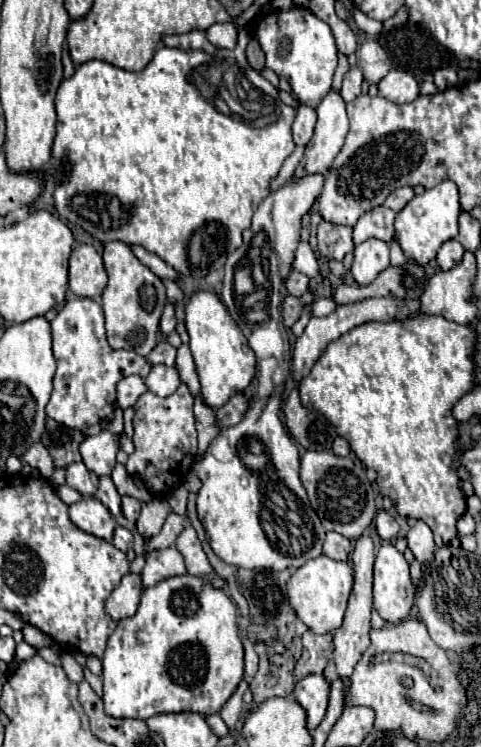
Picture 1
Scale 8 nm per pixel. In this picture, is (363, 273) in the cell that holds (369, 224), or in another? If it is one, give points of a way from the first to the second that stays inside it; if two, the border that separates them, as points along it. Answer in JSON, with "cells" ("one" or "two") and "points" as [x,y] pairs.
{"cells":"two","points":[[354,247],[359,246],[359,244],[362,244],[363,242],[365,242],[365,240],[368,240],[369,238],[376,238],[388,244]]}

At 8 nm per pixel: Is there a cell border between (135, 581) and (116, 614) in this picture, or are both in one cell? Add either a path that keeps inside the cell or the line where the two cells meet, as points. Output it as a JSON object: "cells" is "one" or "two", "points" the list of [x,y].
{"cells":"one","points":[[128,587]]}

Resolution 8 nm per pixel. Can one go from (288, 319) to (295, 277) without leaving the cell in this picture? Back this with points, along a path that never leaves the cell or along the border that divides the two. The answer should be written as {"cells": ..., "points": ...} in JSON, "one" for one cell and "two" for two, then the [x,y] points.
{"cells":"two","points":[[288,295],[299,297],[303,296],[306,292],[312,290]]}

